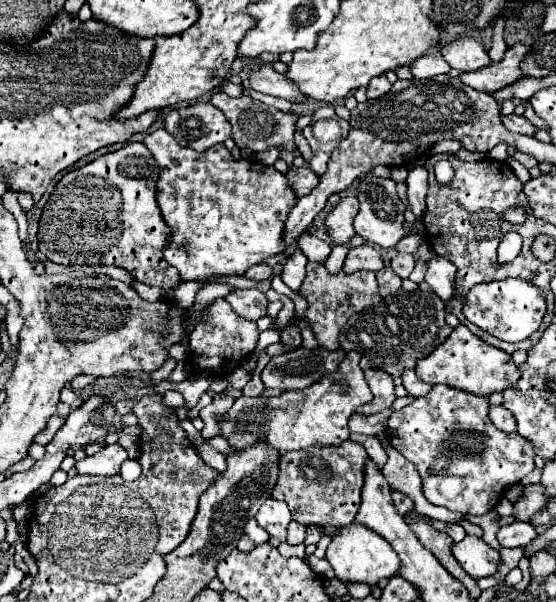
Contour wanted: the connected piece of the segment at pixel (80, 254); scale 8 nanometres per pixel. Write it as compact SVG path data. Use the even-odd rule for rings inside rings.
M126 143L122 149L102 155L96 161L66 173L58 185L54 187L52 195L40 217L38 229L38 249L40 253L62 265L82 265L88 259L88 265L114 265L128 269L132 279L162 287L174 289L180 285L180 275L176 267L170 267L162 257L164 247L168 245L168 225L160 215L160 207L156 203L156 179L160 169L152 159L152 153L144 147L144 143Z

